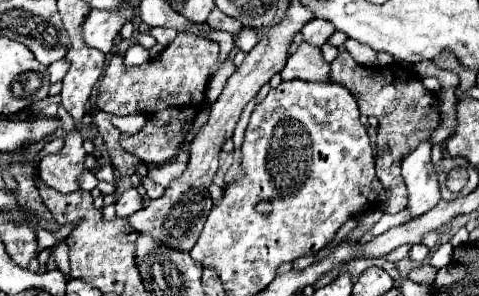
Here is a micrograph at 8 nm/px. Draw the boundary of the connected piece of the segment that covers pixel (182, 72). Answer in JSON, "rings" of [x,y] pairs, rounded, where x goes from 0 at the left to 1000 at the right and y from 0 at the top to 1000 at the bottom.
{"rings":[[[374,108],[370,128],[328,196],[315,196],[307,216],[294,223],[261,230],[257,189],[236,189],[207,284],[203,365],[240,392],[299,378],[311,399],[307,426],[290,453],[257,453],[253,493],[303,554],[353,547],[382,486],[378,432],[411,392],[411,372],[428,338],[436,250],[441,230],[453,216],[453,196],[453,142],[390,108]]]}

